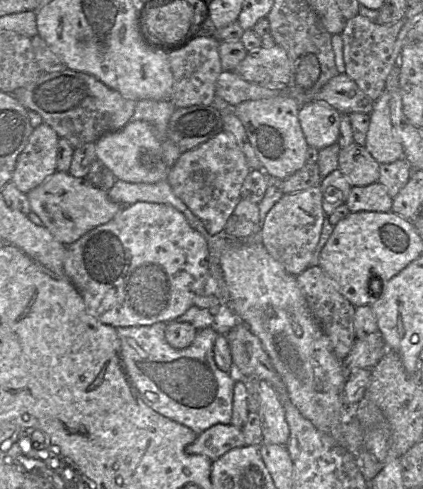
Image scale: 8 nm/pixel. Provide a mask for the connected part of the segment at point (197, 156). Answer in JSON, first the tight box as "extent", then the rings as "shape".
{"extent":[167,131,250,235],"shape":[[[221,131],[198,147],[183,152],[169,169],[167,181],[173,193],[202,221],[207,232],[221,235],[242,199],[241,188],[250,171],[241,149],[227,132]]]}

